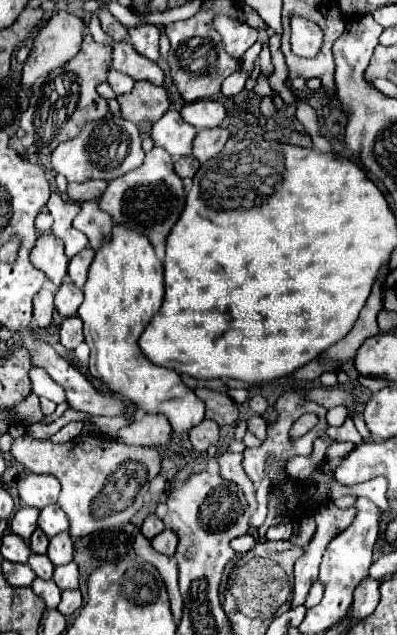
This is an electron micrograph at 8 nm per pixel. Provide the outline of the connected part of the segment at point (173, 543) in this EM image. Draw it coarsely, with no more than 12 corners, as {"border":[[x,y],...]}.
{"border":[[165,529],[151,539],[155,551],[173,557],[175,531]]}

